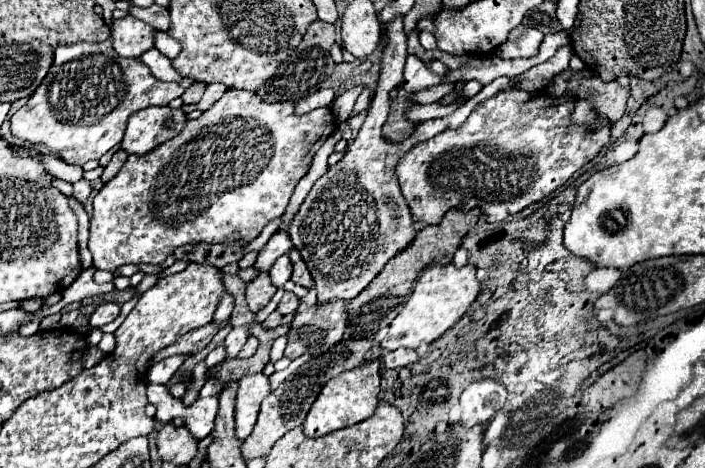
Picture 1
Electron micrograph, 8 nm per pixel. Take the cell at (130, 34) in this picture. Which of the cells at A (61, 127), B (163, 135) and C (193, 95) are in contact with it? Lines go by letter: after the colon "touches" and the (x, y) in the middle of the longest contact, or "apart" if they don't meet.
A: touches (120, 54)
B: apart
C: apart

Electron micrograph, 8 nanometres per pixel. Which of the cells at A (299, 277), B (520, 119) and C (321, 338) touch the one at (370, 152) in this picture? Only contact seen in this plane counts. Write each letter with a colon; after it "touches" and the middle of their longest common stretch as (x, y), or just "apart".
A: touches (306, 265)
B: touches (399, 184)
C: touches (331, 300)

